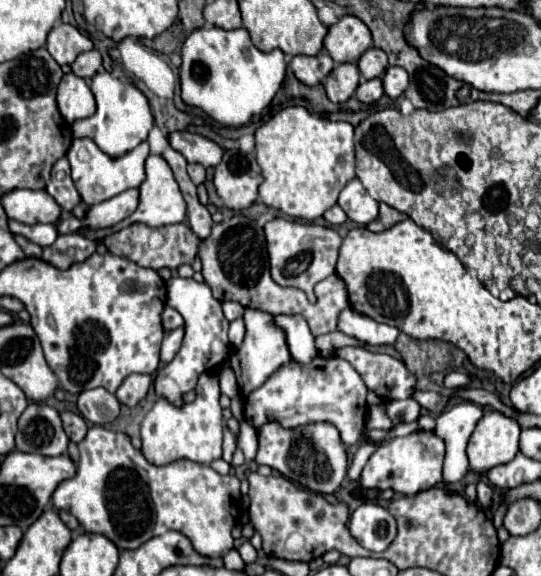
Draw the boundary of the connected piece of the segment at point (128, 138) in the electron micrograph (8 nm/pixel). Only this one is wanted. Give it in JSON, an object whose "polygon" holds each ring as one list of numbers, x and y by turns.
{"polygon":[[101,70,91,78,91,92,97,100,97,110,91,118,73,122,71,130,75,138,91,138,105,154,113,158,123,156,125,152,133,150,137,144,147,140,147,134,155,126,155,120,149,102,139,88,129,82,121,82,119,78,113,78,109,72]]}

